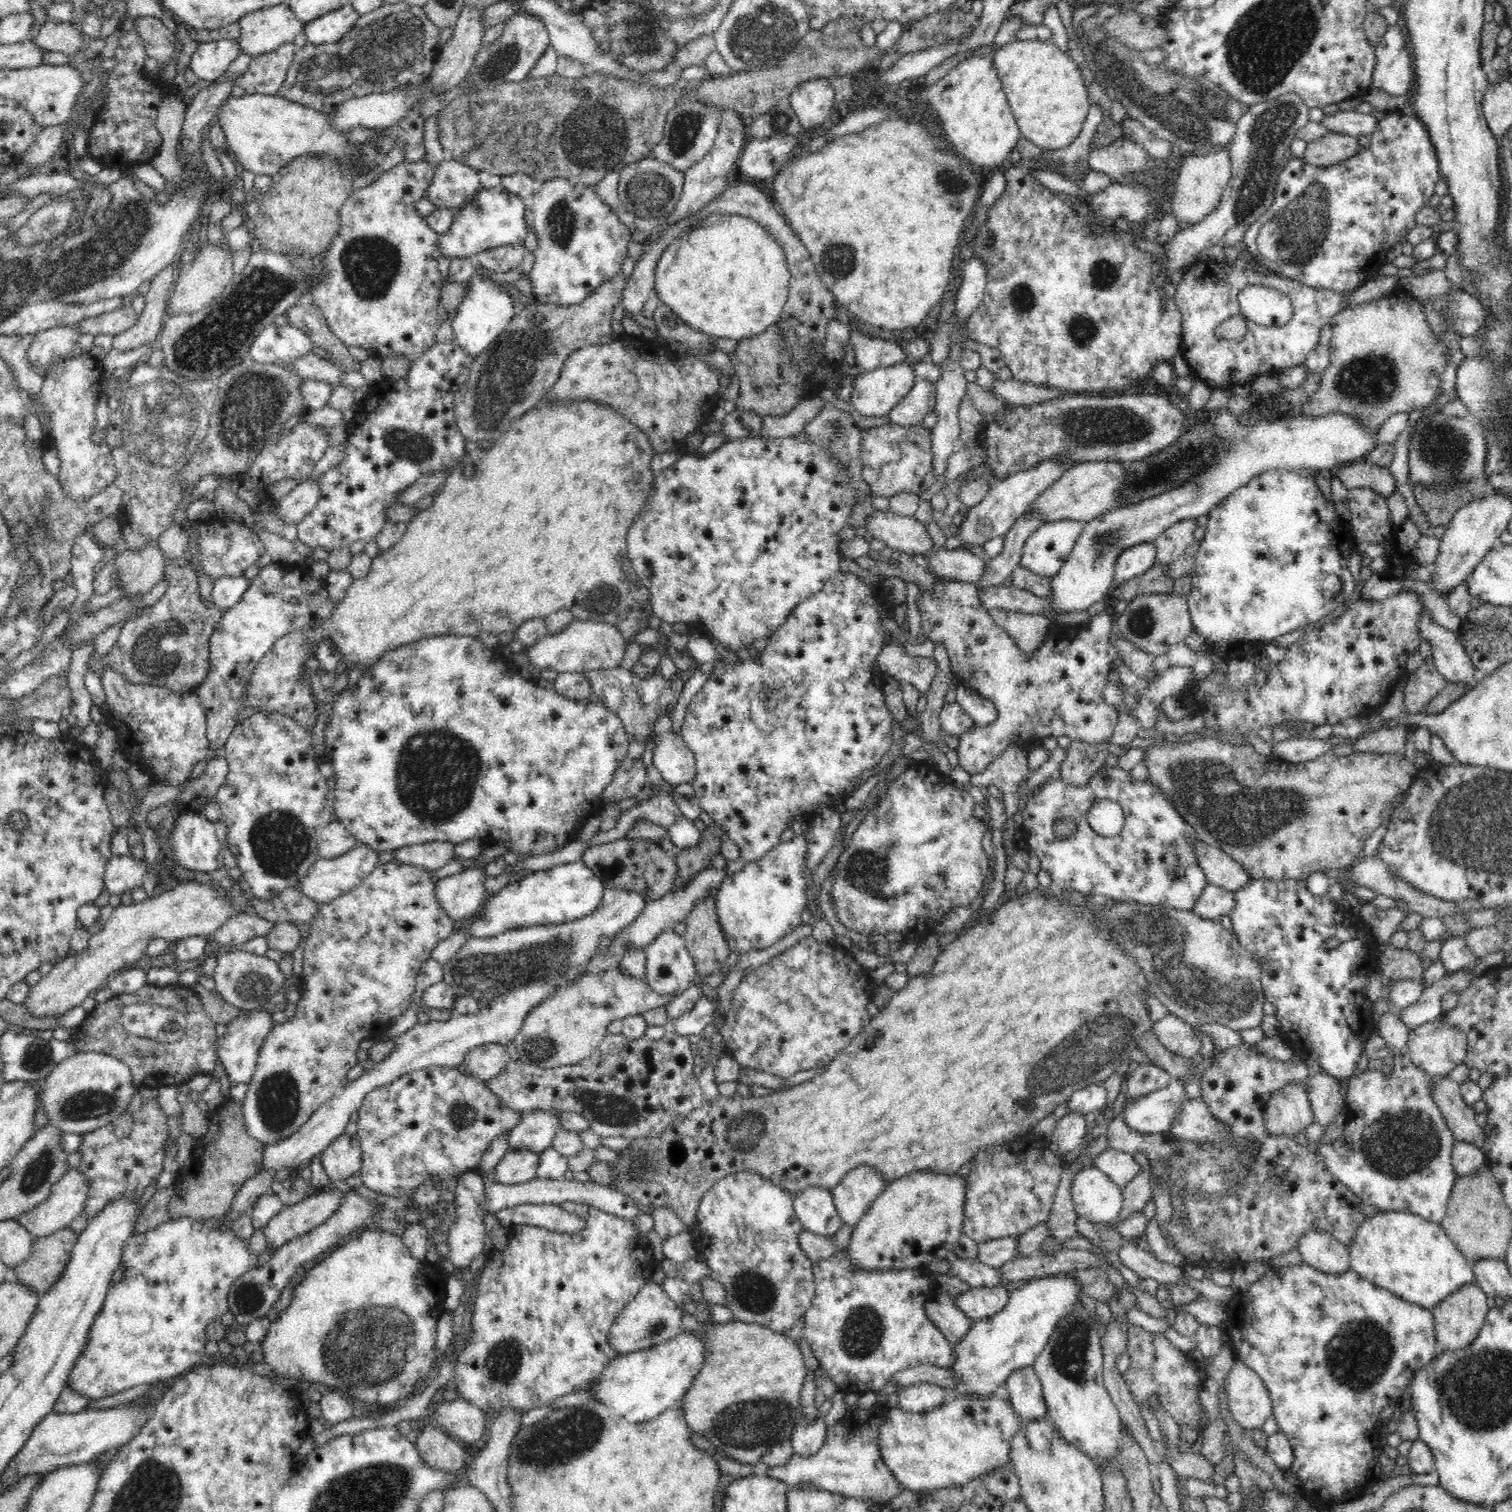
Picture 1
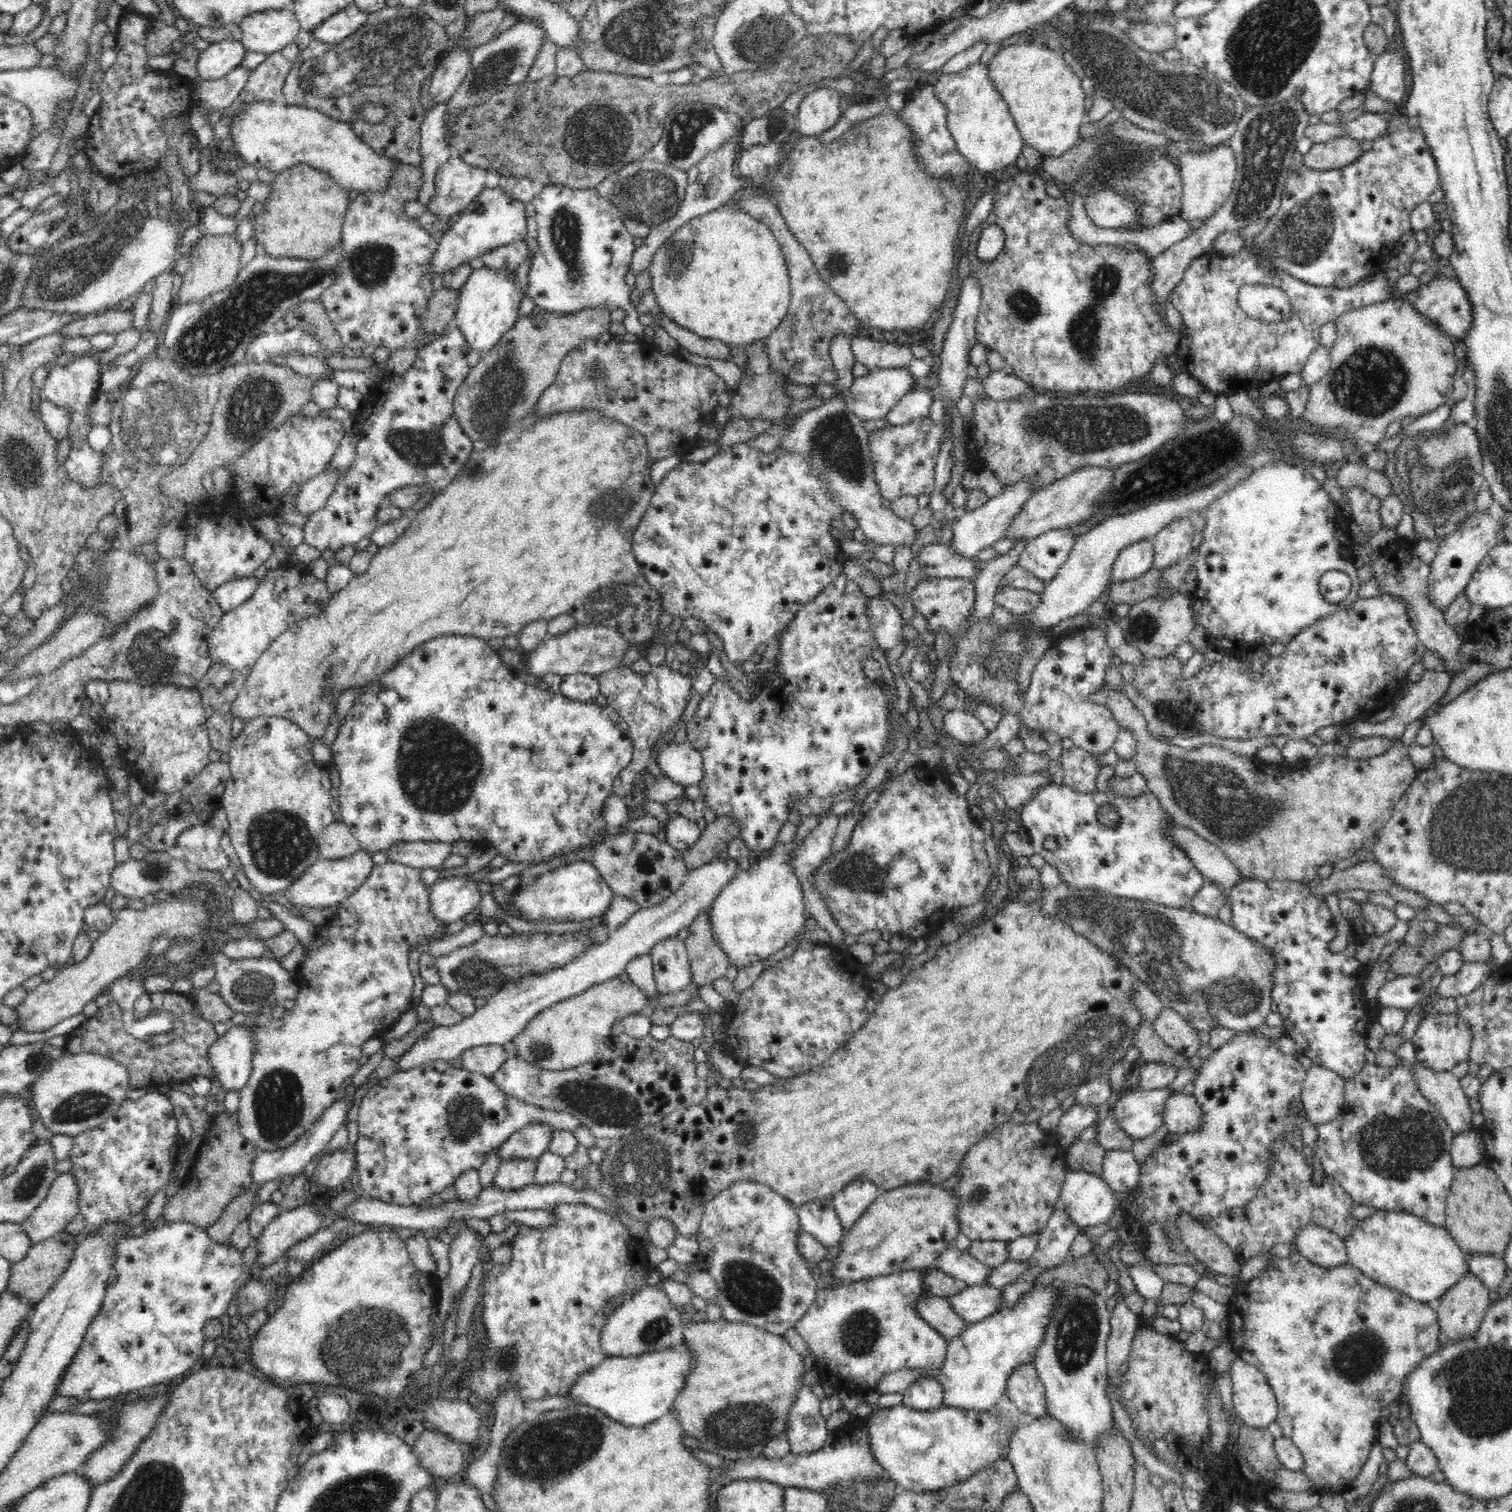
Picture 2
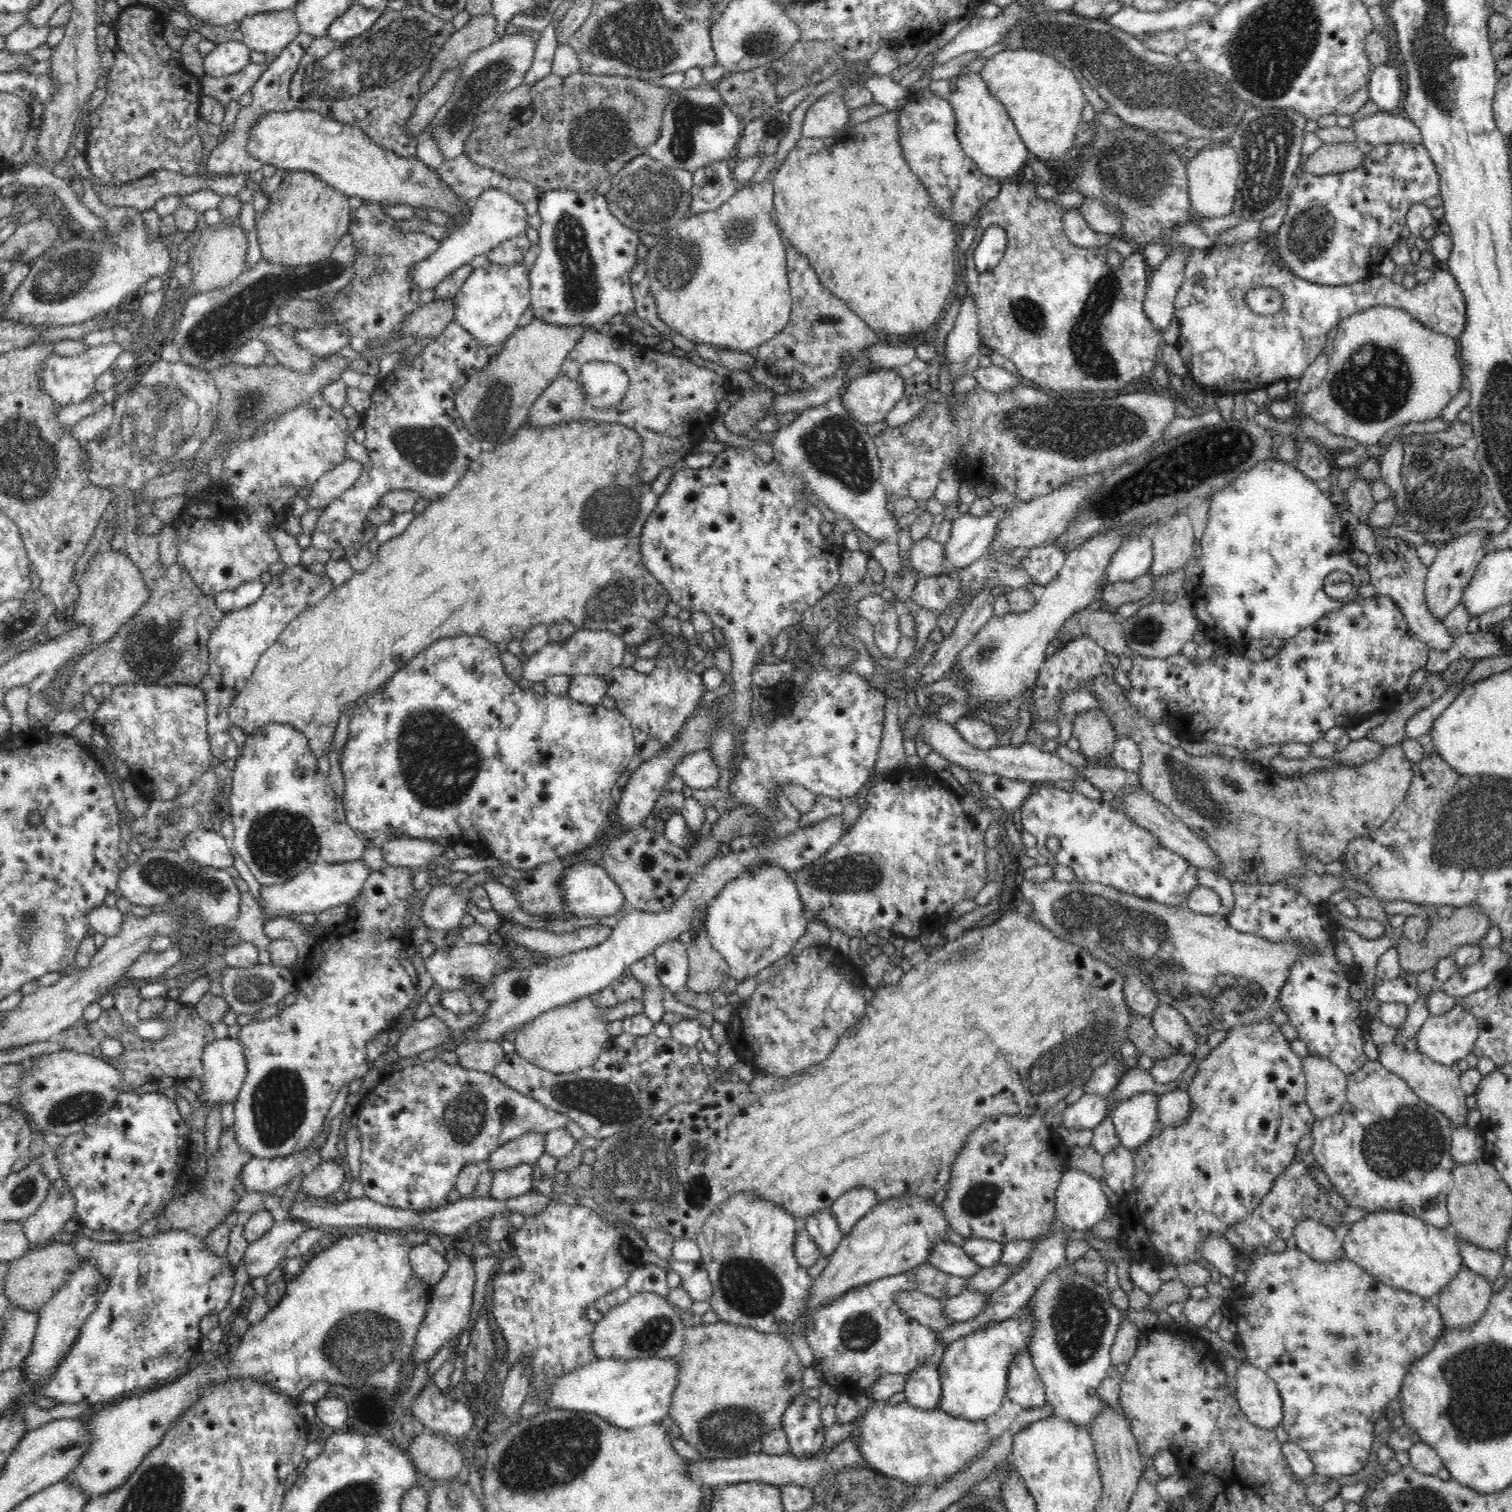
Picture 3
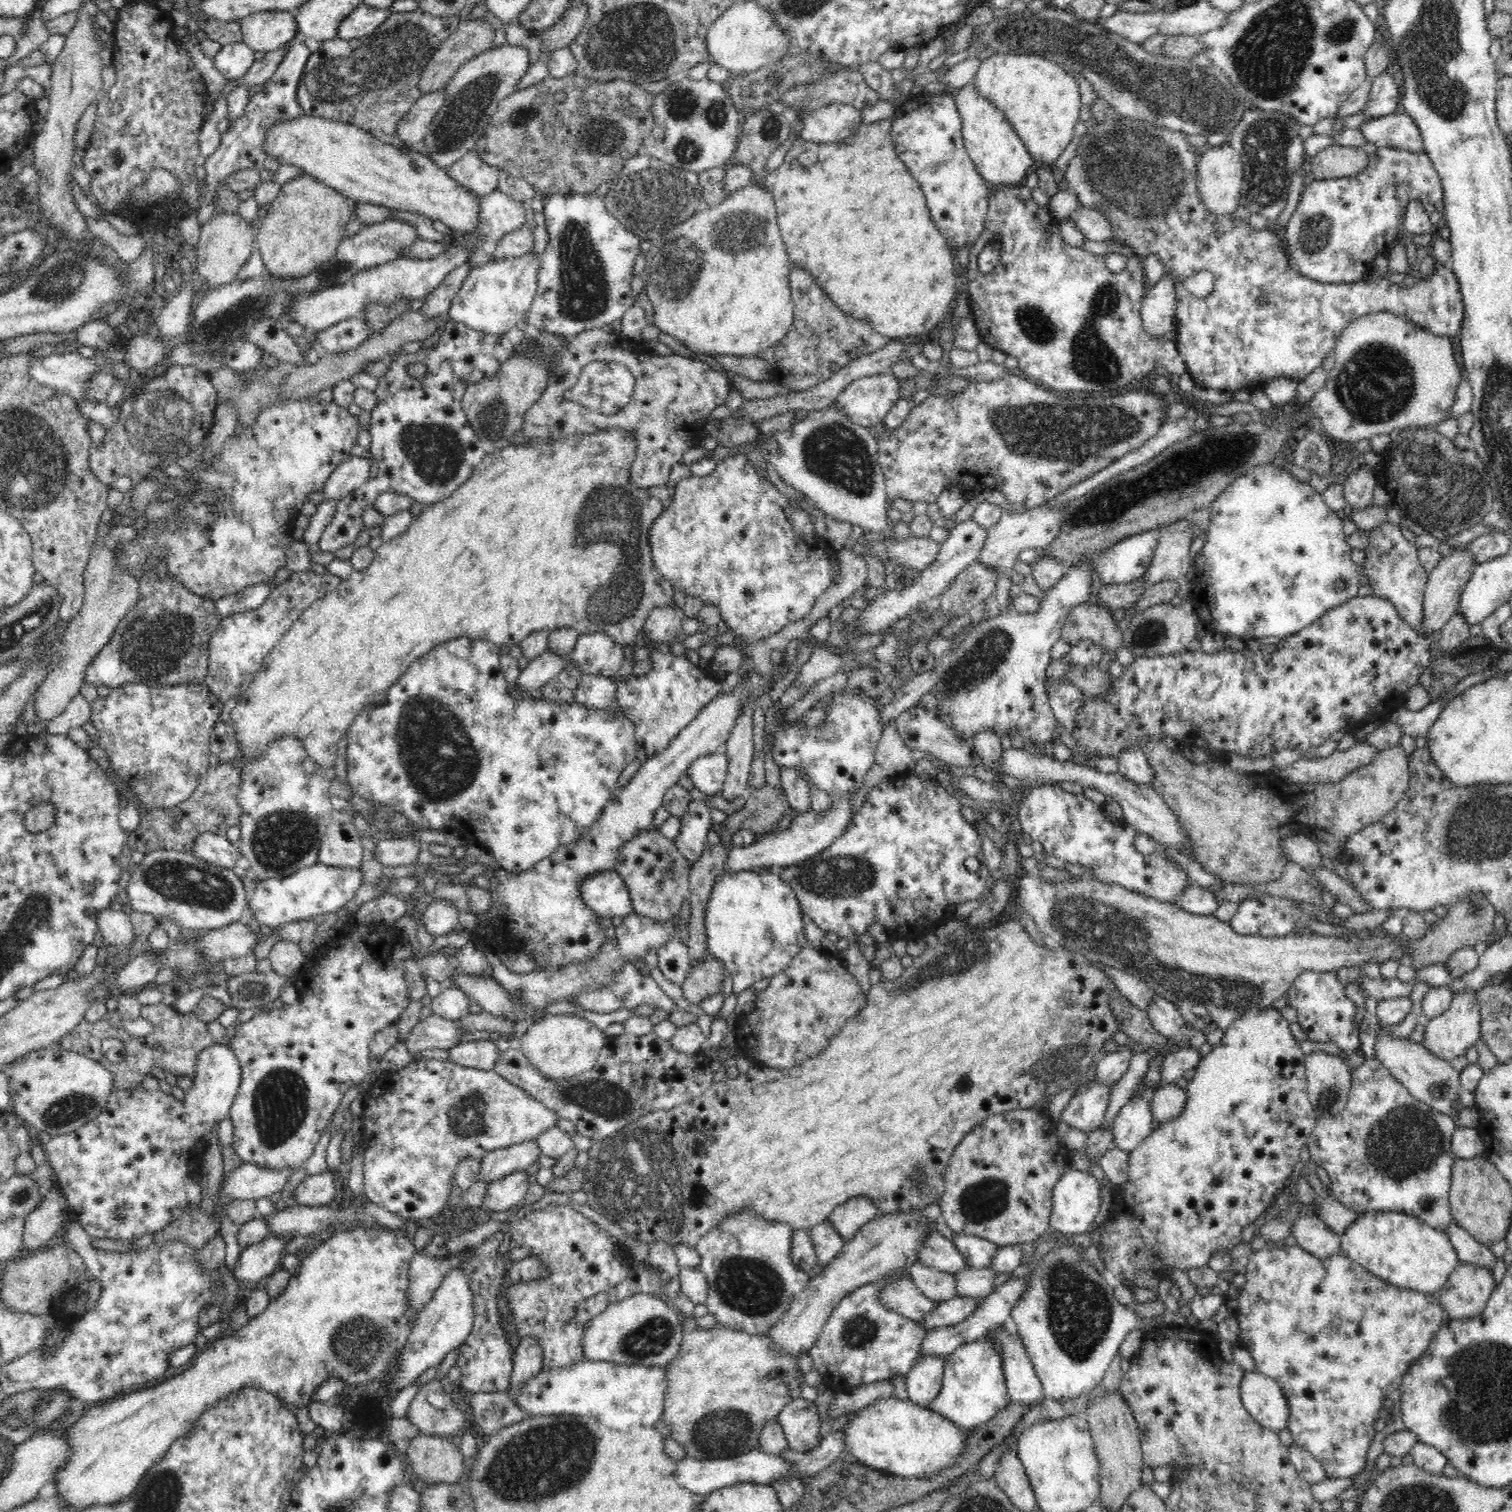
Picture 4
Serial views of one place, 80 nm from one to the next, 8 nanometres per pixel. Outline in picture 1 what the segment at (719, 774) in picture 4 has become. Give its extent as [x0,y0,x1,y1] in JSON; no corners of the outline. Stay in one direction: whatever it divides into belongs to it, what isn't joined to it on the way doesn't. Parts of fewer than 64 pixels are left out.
[653,713,695,787]

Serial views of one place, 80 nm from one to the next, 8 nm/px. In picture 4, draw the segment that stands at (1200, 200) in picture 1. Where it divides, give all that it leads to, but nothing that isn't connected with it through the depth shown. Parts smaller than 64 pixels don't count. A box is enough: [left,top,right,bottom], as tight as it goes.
[1197,141,1244,216]

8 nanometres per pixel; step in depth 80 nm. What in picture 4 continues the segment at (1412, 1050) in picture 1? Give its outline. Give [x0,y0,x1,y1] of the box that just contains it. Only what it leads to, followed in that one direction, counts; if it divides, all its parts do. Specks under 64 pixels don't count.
[1422,990,1481,1061]

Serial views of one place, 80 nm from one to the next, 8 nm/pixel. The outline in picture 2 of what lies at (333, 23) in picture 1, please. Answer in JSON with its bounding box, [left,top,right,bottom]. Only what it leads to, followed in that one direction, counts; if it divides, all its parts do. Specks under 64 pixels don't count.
[311,4,370,43]

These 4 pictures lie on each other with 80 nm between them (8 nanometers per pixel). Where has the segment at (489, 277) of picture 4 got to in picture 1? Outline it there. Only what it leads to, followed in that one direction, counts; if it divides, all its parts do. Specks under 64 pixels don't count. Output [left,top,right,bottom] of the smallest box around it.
[451,275,516,357]

